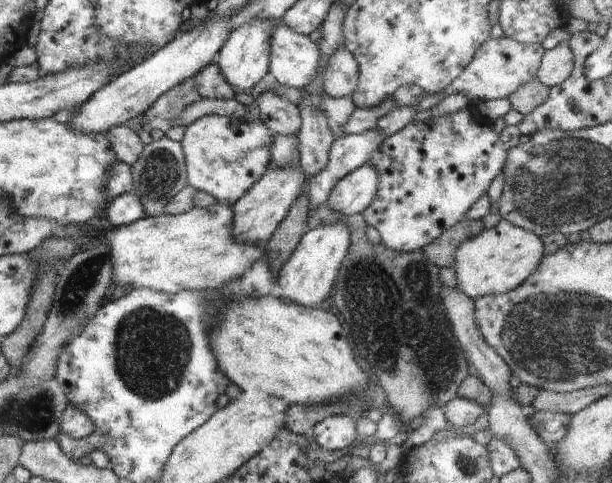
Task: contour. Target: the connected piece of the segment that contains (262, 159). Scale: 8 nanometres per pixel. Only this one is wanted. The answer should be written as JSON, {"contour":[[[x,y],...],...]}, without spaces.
{"contour":[[[257,112],[246,117],[204,115],[186,126],[181,140],[188,184],[233,206],[266,173],[272,162],[274,133]]]}

